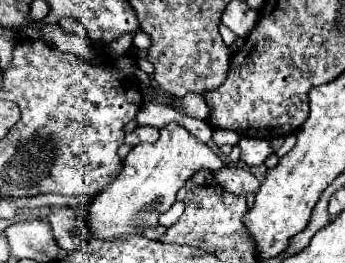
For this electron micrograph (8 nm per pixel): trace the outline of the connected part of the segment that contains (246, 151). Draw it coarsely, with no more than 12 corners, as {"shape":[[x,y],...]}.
{"shape":[[241,138],[241,160],[263,164],[273,154],[271,142]]}

